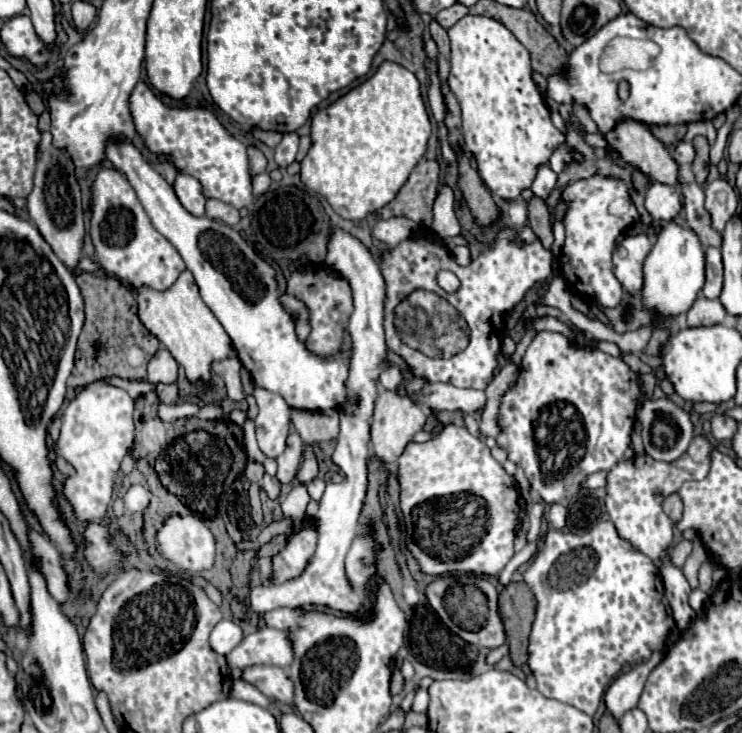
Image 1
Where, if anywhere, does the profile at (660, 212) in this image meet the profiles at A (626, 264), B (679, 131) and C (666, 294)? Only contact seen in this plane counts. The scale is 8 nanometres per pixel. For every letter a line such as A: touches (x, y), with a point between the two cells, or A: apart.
A: apart
B: apart
C: touches (670, 220)

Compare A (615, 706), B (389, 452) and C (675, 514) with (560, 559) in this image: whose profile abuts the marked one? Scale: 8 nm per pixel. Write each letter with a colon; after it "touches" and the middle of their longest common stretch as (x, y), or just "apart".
A: touches (649, 659)
B: apart
C: apart

